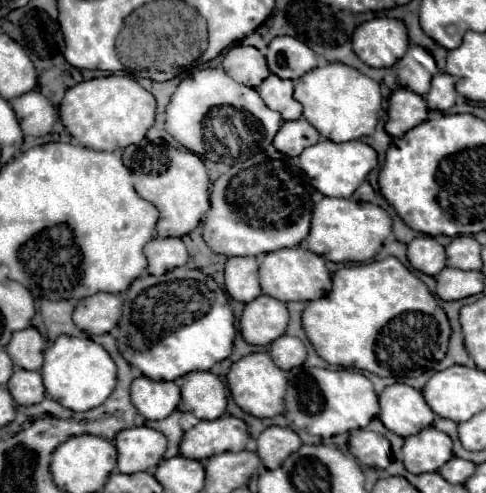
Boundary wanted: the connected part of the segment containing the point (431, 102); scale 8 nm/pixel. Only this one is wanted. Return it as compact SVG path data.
M435 74L431 80L431 90L427 92L425 100L431 110L441 110L447 112L455 104L457 92L453 84L453 76L449 74Z

